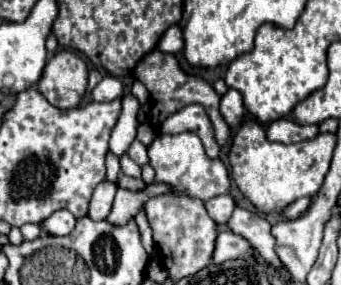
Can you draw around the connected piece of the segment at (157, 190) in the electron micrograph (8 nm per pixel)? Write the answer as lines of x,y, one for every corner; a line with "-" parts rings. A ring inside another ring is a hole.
151,182
141,190
125,190
119,188
115,194
115,202
113,202
113,210
109,214
109,222
111,224
125,224
129,218
133,218
139,208
143,208
143,204
159,194
169,194
171,188
169,184
157,184

